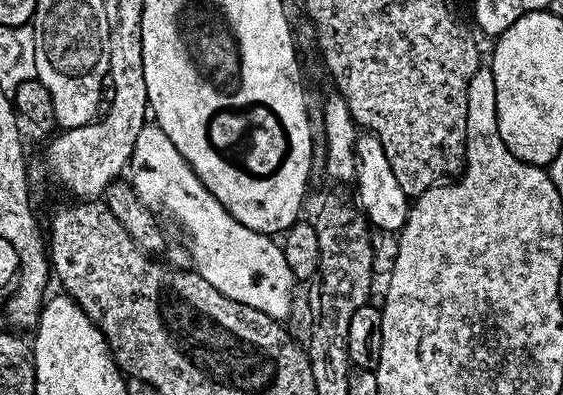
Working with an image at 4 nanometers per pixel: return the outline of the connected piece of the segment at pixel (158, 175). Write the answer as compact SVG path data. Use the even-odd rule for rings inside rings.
M147 124L139 133L130 161L131 170L130 181L140 199L153 208L161 206L169 210L173 220L188 233L188 246L192 249L191 265L195 273L203 276L206 284L214 284L222 296L238 300L238 304L246 304L258 312L266 312L266 316L284 320L292 310L294 279L290 264L286 264L284 247L275 237L254 232L254 228L246 228L246 224L234 220L231 212L205 188L200 177L193 172L192 165L184 159L182 152L178 152L178 148L174 148L170 136L166 136L166 132L162 132L158 125Z

